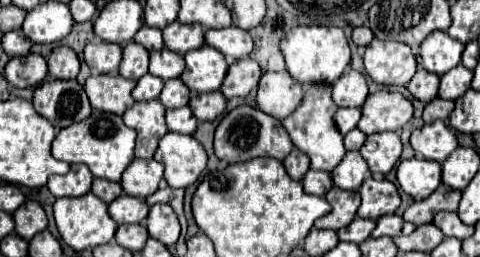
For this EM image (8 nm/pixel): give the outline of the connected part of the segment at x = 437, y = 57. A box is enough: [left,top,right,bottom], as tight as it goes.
[416,31,464,75]

